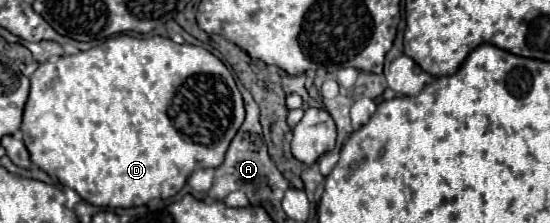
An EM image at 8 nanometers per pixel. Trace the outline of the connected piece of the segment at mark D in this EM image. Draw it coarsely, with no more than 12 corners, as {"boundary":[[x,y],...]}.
{"boundary":[[204,47],[30,77],[24,145],[94,207],[174,197],[244,121]]}

